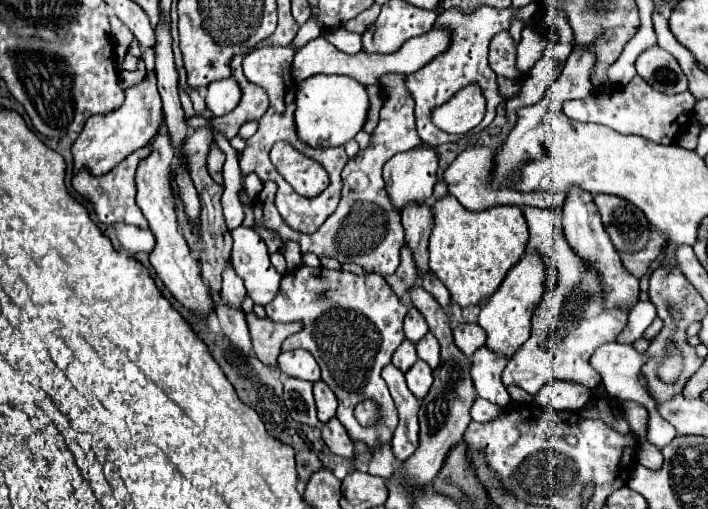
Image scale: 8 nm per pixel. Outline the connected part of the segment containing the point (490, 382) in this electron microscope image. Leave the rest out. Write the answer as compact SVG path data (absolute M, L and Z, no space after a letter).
M488 346L478 348L472 356L472 380L478 396L498 406L506 406L510 400L504 384L500 382L500 374L508 360L510 358L498 358L498 354L494 354Z

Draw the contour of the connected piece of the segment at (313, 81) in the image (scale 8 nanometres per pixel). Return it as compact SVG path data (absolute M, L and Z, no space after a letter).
M314 74L296 86L296 134L314 148L344 146L364 126L368 112L368 94L360 82L348 76Z

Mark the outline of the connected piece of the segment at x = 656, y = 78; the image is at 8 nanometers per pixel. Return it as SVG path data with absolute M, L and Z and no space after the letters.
M652 46L638 56L636 72L654 90L662 90L662 94L680 94L688 88L688 80L676 58L660 46Z

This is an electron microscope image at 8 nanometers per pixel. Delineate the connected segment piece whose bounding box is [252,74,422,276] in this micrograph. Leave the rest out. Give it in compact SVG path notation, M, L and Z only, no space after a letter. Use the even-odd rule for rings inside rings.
M388 74L382 78L384 90L384 106L380 110L380 122L372 132L370 148L360 150L356 158L352 158L342 172L342 198L334 214L320 226L320 230L312 236L304 236L300 232L292 232L288 228L274 204L277 184L274 181L264 182L262 192L254 198L254 218L256 224L278 234L280 240L286 244L290 240L298 242L302 254L316 254L318 258L336 258L342 264L358 264L366 272L374 272L380 276L390 276L396 272L400 264L400 248L404 244L404 230L402 230L402 216L400 210L390 206L390 198L386 198L386 184L382 182L382 166L398 152L406 152L422 144L420 136L416 134L416 116L414 116L414 100L410 92L404 88L404 76Z

